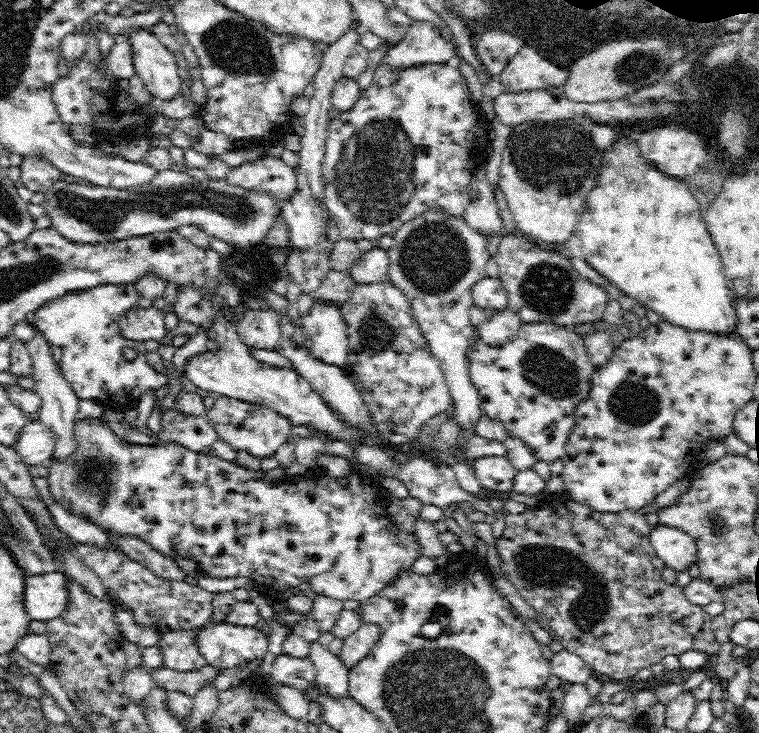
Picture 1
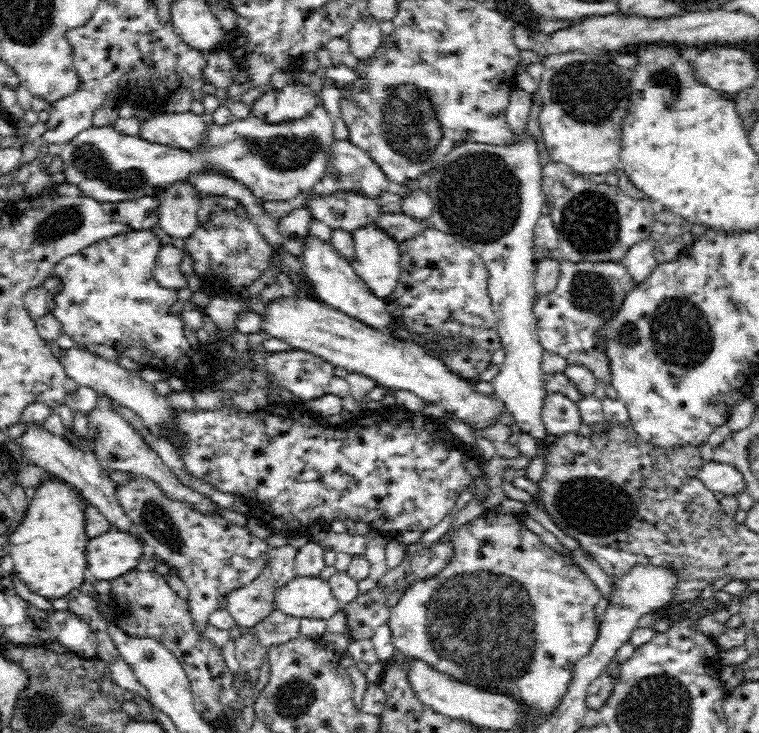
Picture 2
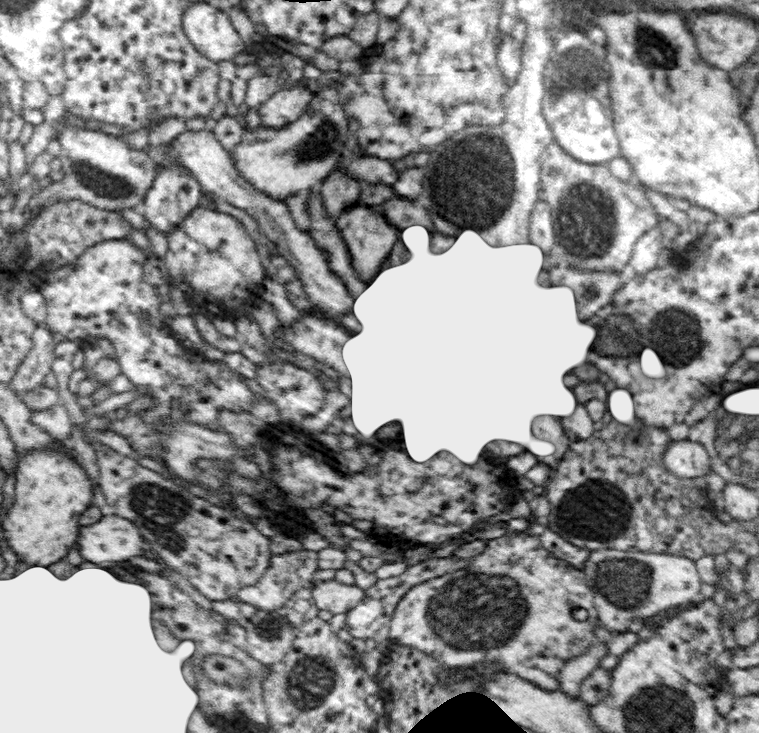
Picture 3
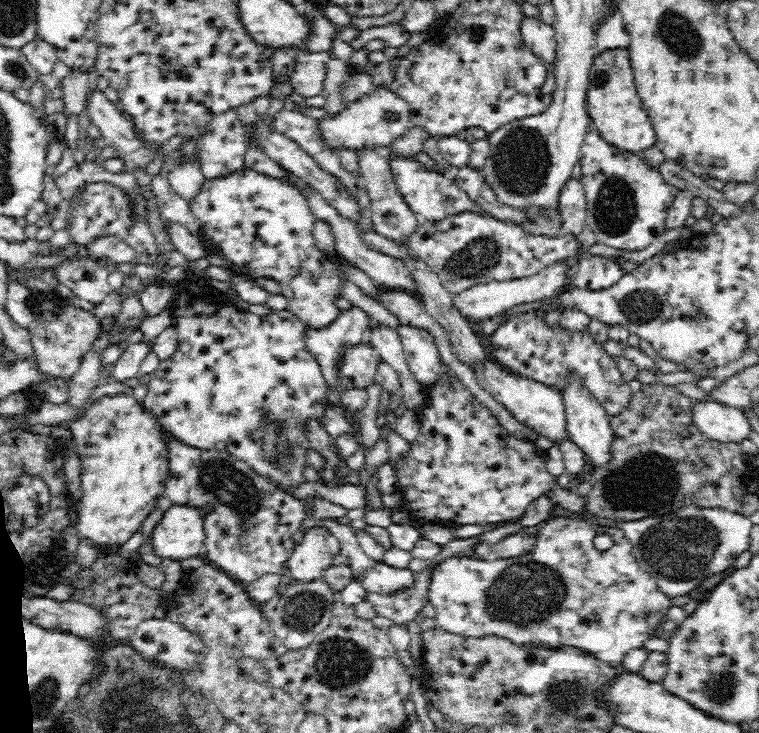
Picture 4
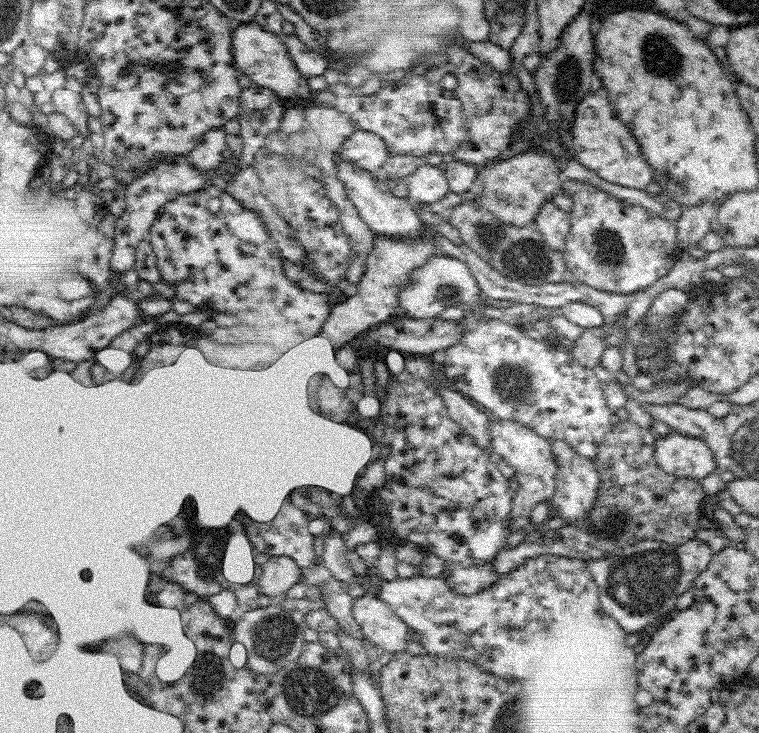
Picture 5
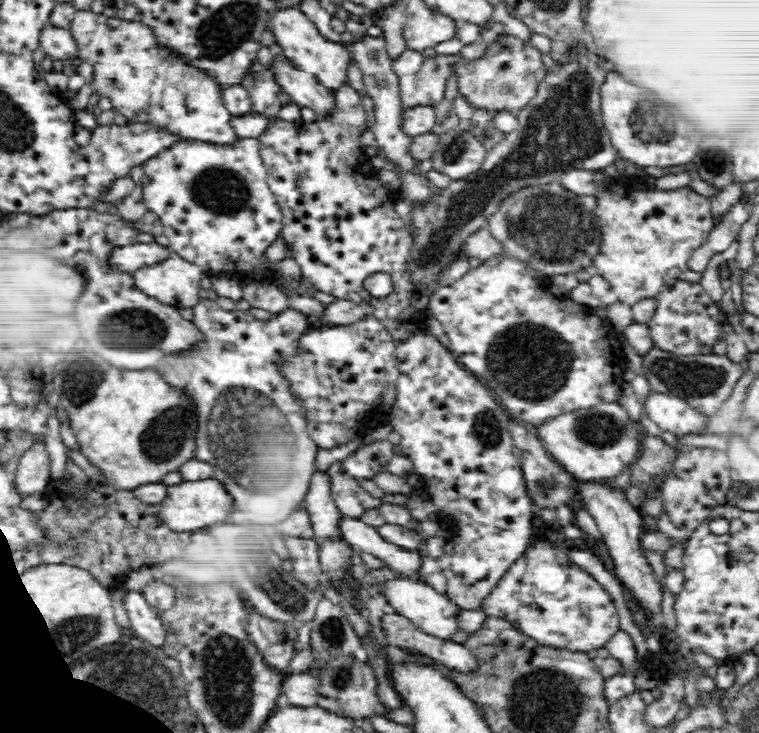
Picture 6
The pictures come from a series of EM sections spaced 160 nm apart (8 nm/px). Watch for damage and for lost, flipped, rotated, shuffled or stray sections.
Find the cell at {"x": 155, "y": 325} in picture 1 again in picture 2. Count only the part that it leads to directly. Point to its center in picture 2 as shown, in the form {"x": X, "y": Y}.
{"x": 167, "y": 270}

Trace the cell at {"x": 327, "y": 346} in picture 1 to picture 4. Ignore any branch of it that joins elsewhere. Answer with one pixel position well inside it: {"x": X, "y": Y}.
{"x": 430, "y": 196}

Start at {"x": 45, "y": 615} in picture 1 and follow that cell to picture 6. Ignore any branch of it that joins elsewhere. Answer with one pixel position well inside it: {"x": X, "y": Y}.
{"x": 191, "y": 506}

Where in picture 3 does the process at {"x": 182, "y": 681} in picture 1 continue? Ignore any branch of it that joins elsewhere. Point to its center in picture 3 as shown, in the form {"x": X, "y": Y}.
{"x": 301, "y": 606}

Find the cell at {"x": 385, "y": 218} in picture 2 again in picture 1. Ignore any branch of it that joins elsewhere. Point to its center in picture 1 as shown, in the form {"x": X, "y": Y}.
{"x": 339, "y": 286}

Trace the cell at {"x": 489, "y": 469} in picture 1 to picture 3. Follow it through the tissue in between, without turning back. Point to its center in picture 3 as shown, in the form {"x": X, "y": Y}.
{"x": 579, "y": 424}

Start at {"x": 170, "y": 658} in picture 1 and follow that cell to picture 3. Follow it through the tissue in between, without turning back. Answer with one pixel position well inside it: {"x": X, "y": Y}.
{"x": 290, "y": 571}

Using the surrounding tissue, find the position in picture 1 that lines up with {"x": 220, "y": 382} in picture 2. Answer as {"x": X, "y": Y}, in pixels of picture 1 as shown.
{"x": 172, "y": 425}

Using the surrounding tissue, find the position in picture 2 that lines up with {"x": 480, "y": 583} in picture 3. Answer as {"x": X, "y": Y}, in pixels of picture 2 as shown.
{"x": 474, "y": 578}

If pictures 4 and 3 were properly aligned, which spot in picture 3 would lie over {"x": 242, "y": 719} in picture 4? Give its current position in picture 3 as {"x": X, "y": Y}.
{"x": 207, "y": 718}

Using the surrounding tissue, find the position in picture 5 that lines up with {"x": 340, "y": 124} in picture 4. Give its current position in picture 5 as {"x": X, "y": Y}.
{"x": 314, "y": 164}

